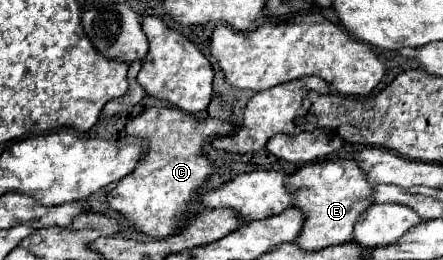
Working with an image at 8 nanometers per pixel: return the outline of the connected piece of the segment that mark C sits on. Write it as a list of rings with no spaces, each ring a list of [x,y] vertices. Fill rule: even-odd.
[[[149,107],[147,111],[143,111],[135,119],[131,119],[125,125],[123,133],[147,139],[149,141],[149,151],[147,151],[143,163],[139,163],[133,169],[133,173],[129,173],[129,177],[123,177],[117,183],[117,187],[109,191],[107,201],[115,211],[123,213],[145,235],[155,237],[155,239],[173,235],[187,221],[189,205],[191,205],[191,199],[197,193],[197,189],[201,185],[205,185],[207,179],[215,173],[213,161],[203,151],[203,145],[205,145],[207,137],[211,137],[211,133],[233,133],[233,125],[227,123],[227,121],[221,121],[221,119],[213,119],[213,117],[197,119],[195,115],[189,115],[189,113],[185,113],[177,107]]]

